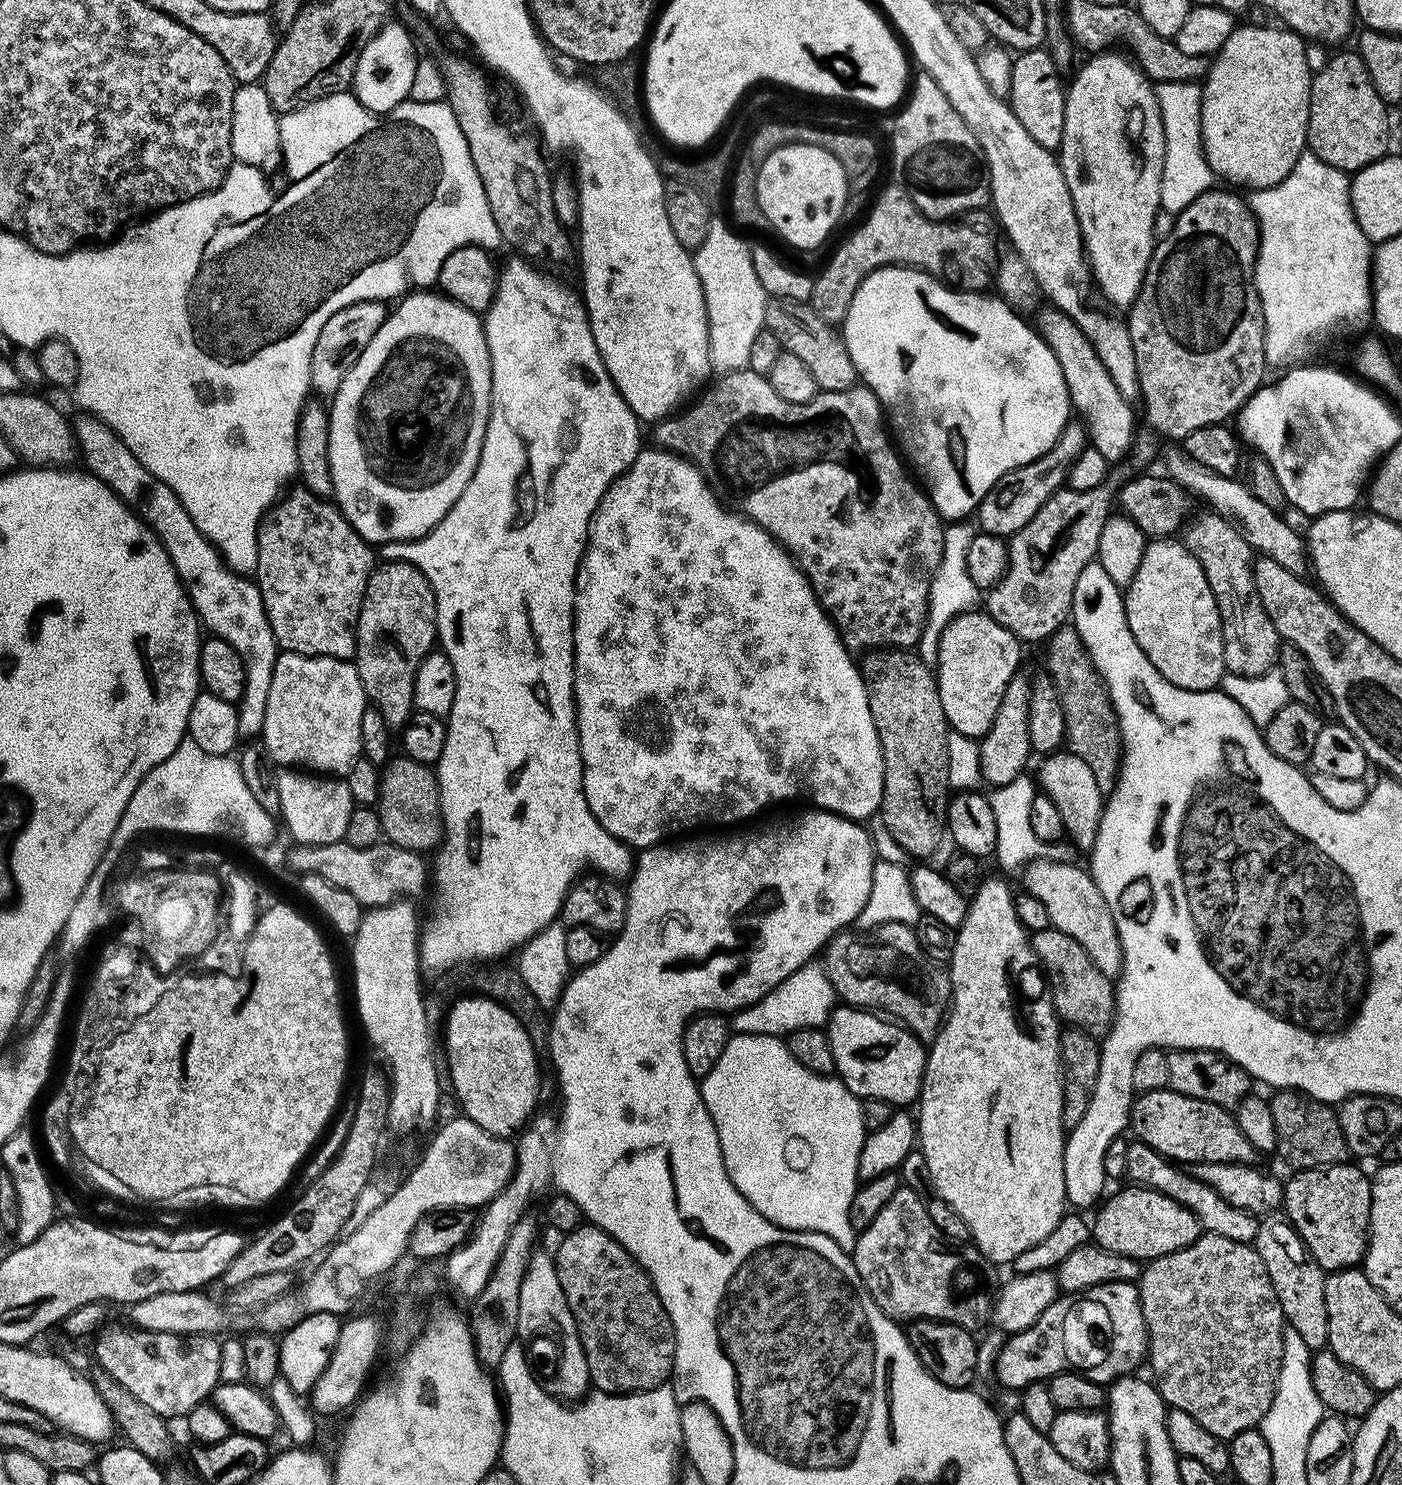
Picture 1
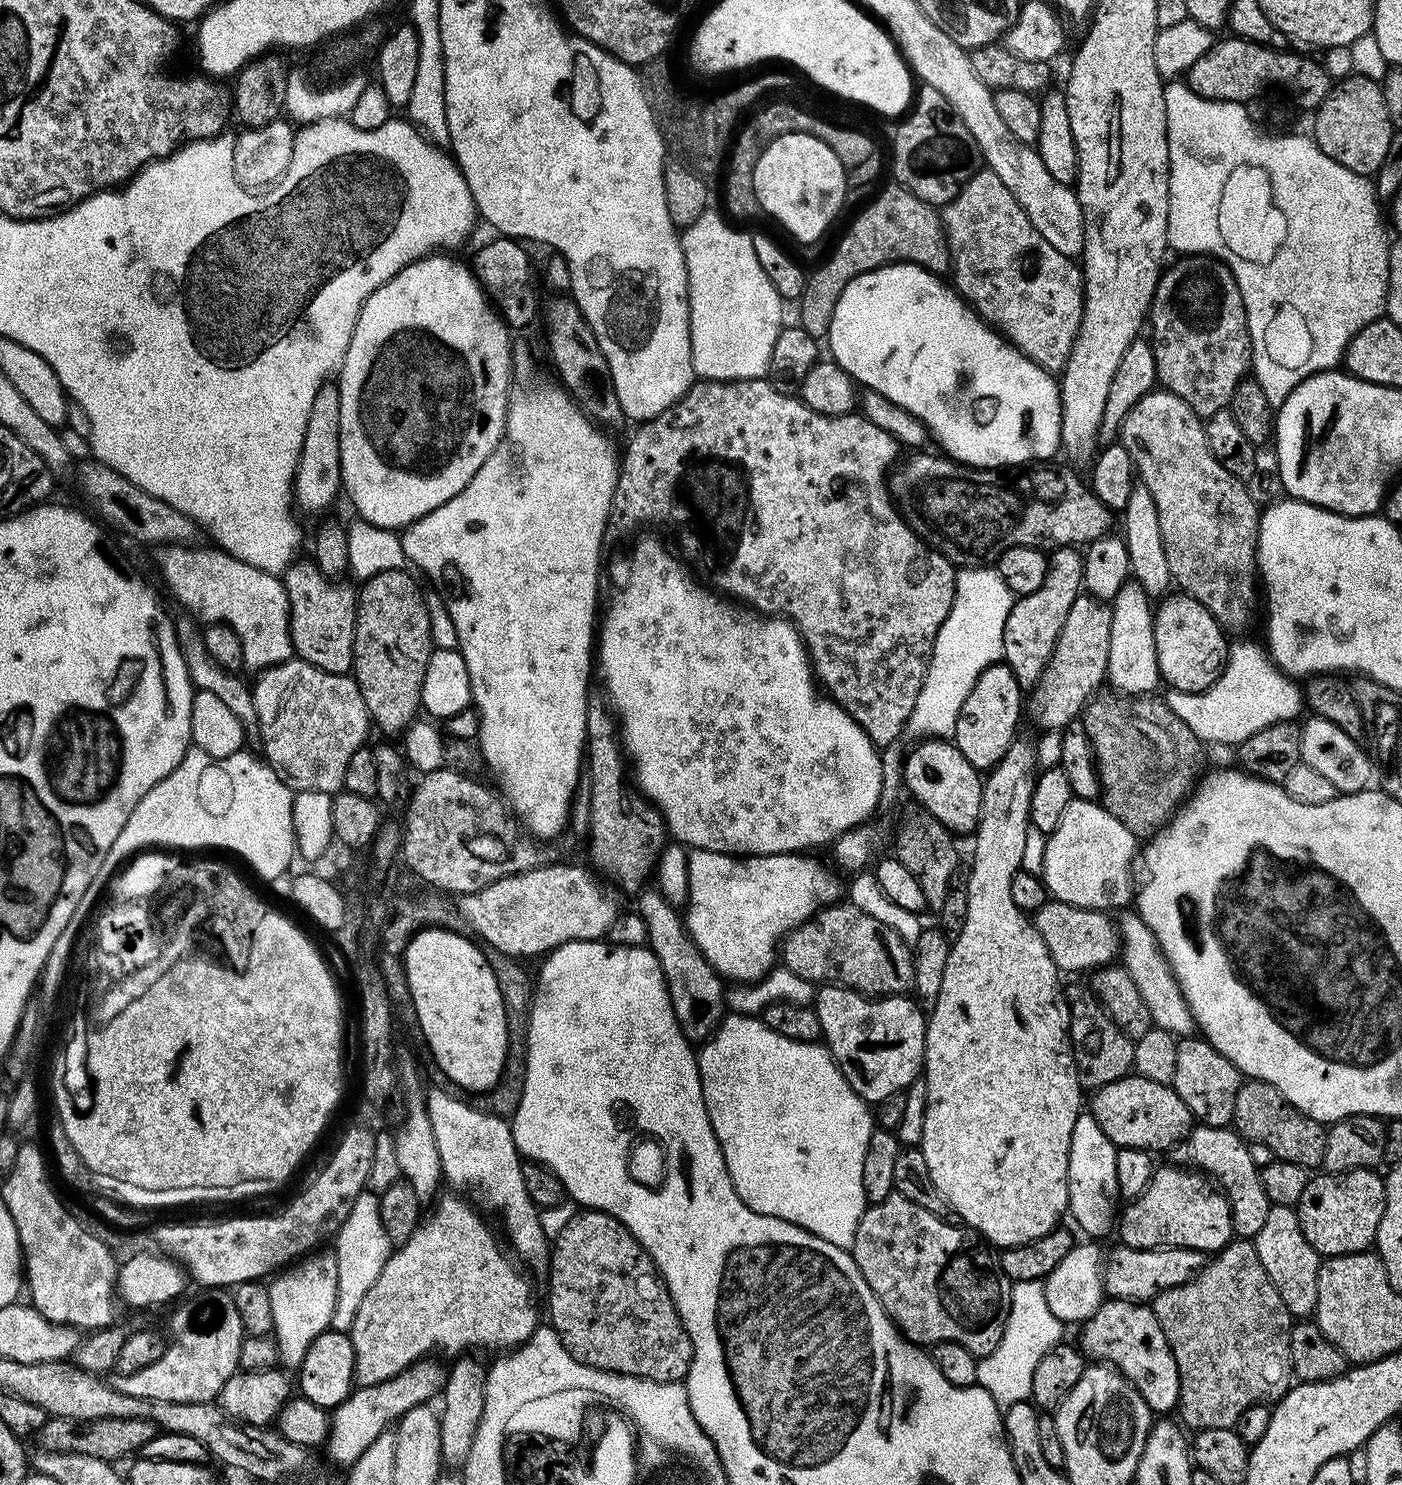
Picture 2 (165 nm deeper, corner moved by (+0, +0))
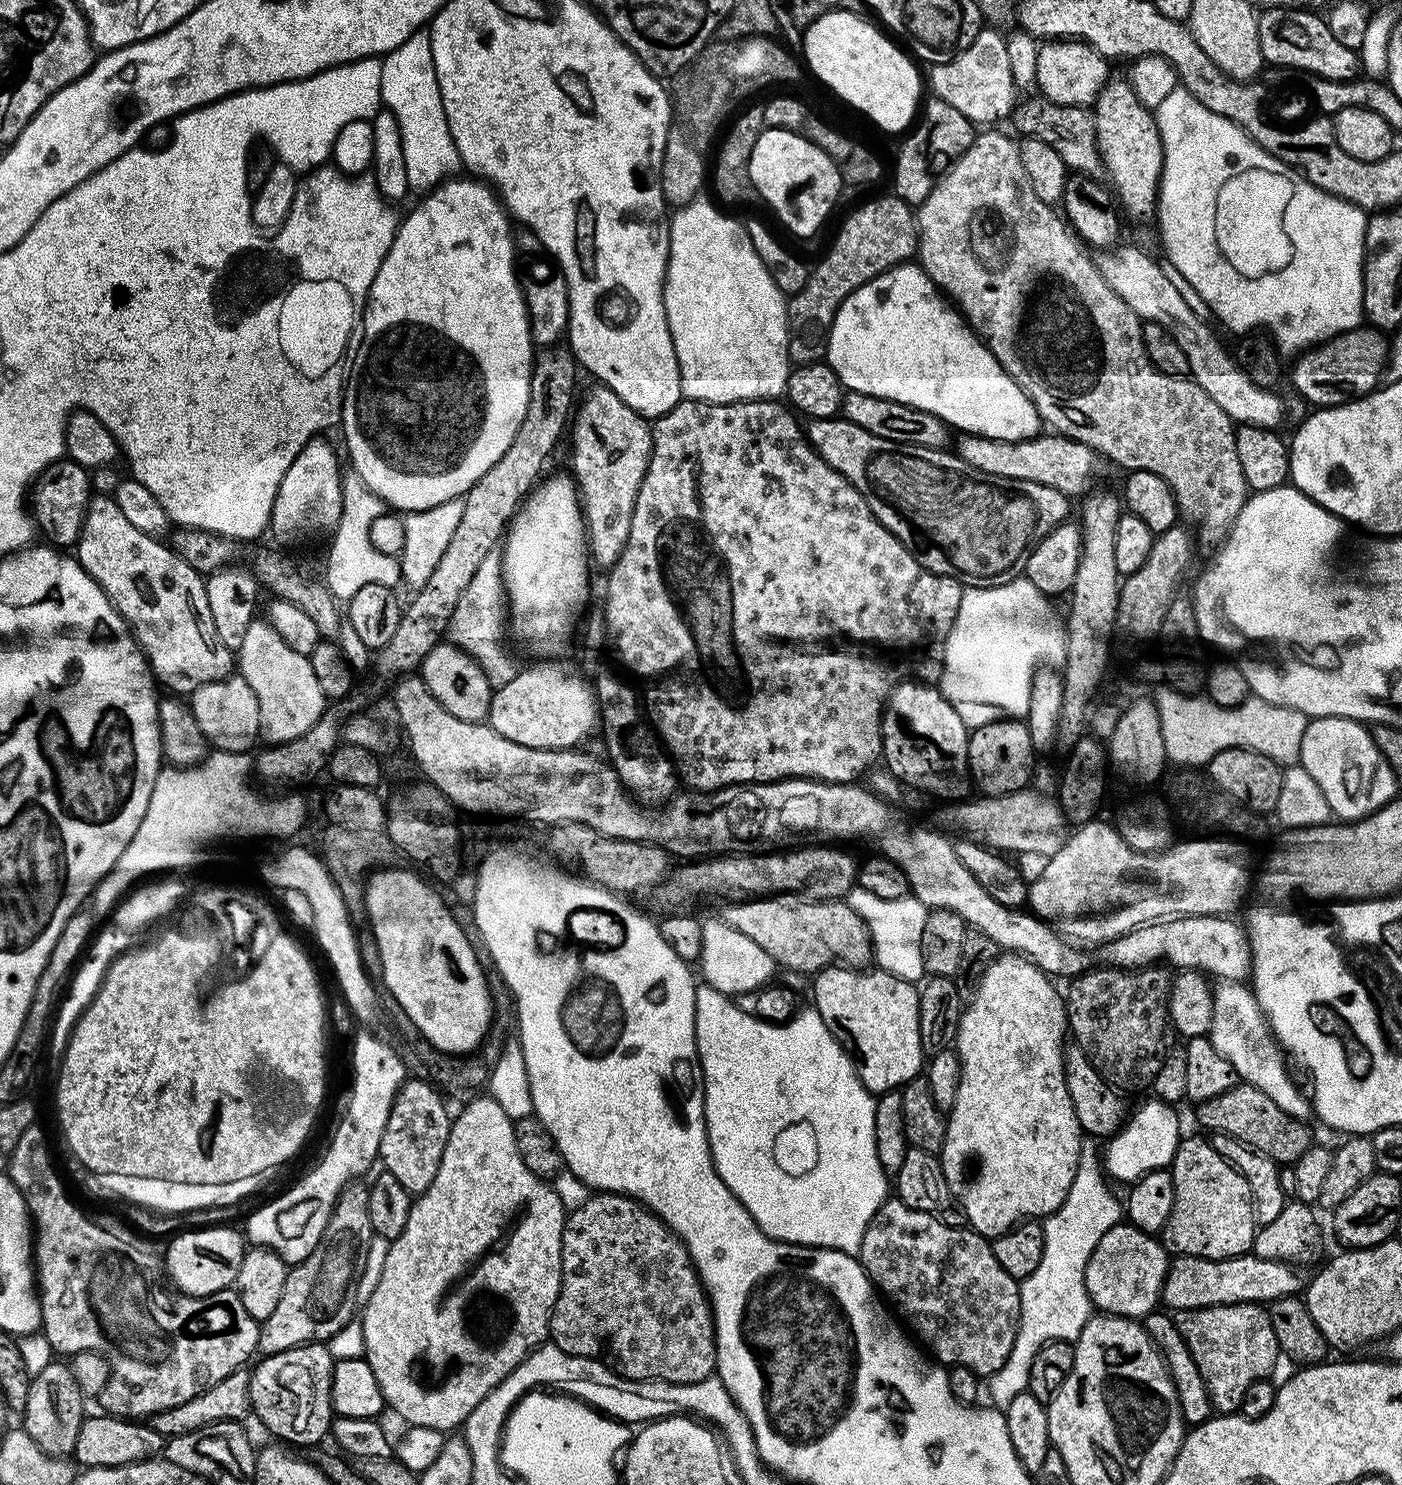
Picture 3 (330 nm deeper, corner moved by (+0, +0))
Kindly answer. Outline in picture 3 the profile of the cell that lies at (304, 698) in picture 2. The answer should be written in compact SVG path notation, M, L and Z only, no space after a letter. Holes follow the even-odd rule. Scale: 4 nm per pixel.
M253 619L250 630L246 630L246 639L238 649L238 674L243 680L250 682L250 690L254 690L254 698L258 698L260 736L268 739L269 745L286 744L292 739L298 739L315 726L325 712L326 697L322 694L322 686L318 686L318 678L314 678L311 659L290 650L290 646L286 646L278 630L274 630L267 619Z

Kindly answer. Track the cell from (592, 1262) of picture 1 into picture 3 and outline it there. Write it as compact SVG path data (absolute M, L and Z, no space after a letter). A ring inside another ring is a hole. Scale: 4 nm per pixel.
M602 1192L599 1194L589 1195L587 1202L582 1206L571 1209L567 1213L564 1222L564 1233L562 1234L562 1270L560 1271L560 1293L552 1307L552 1317L548 1323L548 1334L551 1343L557 1344L566 1354L571 1356L581 1356L587 1360L596 1360L599 1364L604 1364L612 1371L616 1372L623 1380L661 1380L667 1384L697 1384L703 1380L709 1379L716 1370L716 1327L712 1321L712 1306L708 1302L708 1293L705 1292L703 1284L700 1283L700 1275L697 1274L692 1259L688 1256L688 1251L684 1243L673 1234L665 1225L660 1217L654 1215L649 1208L644 1207L639 1200L633 1200L630 1196L625 1196L618 1192Z

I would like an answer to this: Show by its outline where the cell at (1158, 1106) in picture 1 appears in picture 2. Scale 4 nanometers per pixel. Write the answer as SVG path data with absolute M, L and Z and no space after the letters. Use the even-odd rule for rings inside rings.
M1129 1074L1123 1080L1095 1089L1091 1096L1090 1115L1098 1122L1102 1134L1106 1134L1117 1148L1137 1148L1164 1154L1178 1141L1187 1138L1189 1130L1194 1127L1194 1118L1186 1102L1178 1098L1171 1086L1150 1082L1150 1078Z

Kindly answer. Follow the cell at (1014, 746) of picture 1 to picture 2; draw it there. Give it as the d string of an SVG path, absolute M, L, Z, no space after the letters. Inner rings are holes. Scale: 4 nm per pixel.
M1081 594L1076 597L1074 606L1070 606L1070 614L1066 614L1066 622L1056 639L1052 657L1048 660L1042 678L1031 689L1032 701L1027 701L1026 708L1032 711L1032 716L1040 720L1040 728L1065 729L1069 723L1075 721L1083 713L1085 705L1101 691L1108 674L1108 655L1110 654L1110 622L1112 609L1107 603L1101 602L1091 594Z

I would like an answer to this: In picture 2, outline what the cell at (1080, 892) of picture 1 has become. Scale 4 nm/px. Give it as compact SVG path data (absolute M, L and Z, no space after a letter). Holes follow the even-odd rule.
M1135 910L1121 911L1118 916L1118 927L1122 945L1122 967L1130 974L1130 978L1134 978L1134 986L1138 986L1138 994L1142 994L1150 1010L1153 1025L1166 1029L1177 1038L1193 1035L1192 1011L1184 1000L1180 984L1172 973L1172 967L1164 957L1164 951L1160 949L1156 936Z

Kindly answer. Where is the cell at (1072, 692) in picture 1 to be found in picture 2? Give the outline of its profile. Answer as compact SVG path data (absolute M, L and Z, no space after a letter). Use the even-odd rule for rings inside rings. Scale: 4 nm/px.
M1097 693L1085 705L1080 723L1087 732L1096 760L1101 804L1138 838L1144 838L1163 828L1193 791L1199 777L1204 744L1194 734L1194 730L1170 710L1165 699L1158 699L1154 694L1133 698L1109 693Z

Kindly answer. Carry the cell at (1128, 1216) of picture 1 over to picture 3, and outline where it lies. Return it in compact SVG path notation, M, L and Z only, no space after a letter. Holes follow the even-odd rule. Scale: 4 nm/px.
M1185 1135L1177 1146L1170 1171L1174 1182L1174 1210L1170 1210L1162 1230L1162 1243L1169 1253L1211 1260L1249 1255L1258 1231L1256 1213L1252 1207L1252 1191L1244 1175L1233 1164L1226 1162L1218 1150L1214 1150L1211 1139Z

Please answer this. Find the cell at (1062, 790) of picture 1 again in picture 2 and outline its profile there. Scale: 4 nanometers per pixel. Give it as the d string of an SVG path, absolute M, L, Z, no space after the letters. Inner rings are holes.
M1074 798L1062 814L1062 822L1051 832L1045 842L1044 870L1042 879L1048 887L1051 899L1061 900L1075 908L1093 910L1124 910L1133 903L1132 859L1138 856L1138 837L1110 814L1096 800Z

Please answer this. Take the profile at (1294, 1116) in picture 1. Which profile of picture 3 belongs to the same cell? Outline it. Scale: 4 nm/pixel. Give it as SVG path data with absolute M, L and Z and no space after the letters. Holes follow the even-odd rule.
M1238 1082L1233 1088L1226 1090L1226 1094L1218 1094L1218 1098L1199 1101L1195 1108L1197 1122L1202 1127L1209 1128L1209 1133L1221 1132L1233 1136L1253 1152L1269 1156L1281 1166L1295 1164L1314 1143L1312 1132L1304 1125L1305 1121L1301 1117L1286 1114L1286 1110L1282 1110L1271 1098L1266 1098L1262 1090L1243 1082Z

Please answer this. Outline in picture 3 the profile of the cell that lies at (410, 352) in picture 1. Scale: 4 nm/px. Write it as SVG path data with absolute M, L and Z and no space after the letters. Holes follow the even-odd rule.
M476 178L444 181L423 197L424 200L408 217L399 221L396 237L368 291L362 313L360 345L352 368L347 369L342 409L342 429L348 443L351 471L361 476L362 482L389 509L407 514L430 510L440 503L463 497L472 486L506 453L522 420L530 400L531 372L534 359L532 330L528 327L528 307L524 301L521 277L516 277L516 244L512 241L510 217L497 193L487 183Z

